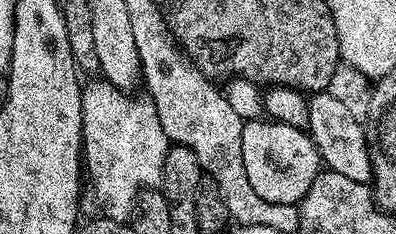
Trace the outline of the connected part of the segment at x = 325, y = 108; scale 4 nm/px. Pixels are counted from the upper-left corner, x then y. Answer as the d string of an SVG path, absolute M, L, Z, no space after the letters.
M327 90L312 93L308 97L308 104L310 122L307 131L313 137L313 145L316 146L324 167L330 172L343 174L343 178L369 184L373 180L373 157L362 121L356 120L343 106L343 102L339 102L339 98L335 98Z

